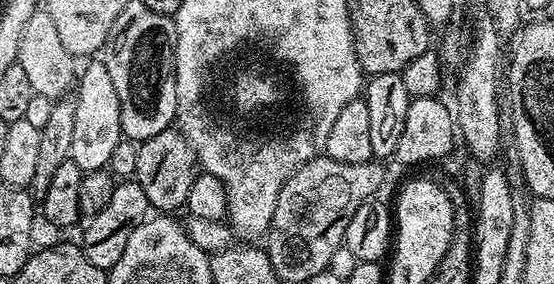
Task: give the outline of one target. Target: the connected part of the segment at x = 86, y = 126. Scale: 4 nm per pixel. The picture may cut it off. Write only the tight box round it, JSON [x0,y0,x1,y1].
[69,59,123,174]

